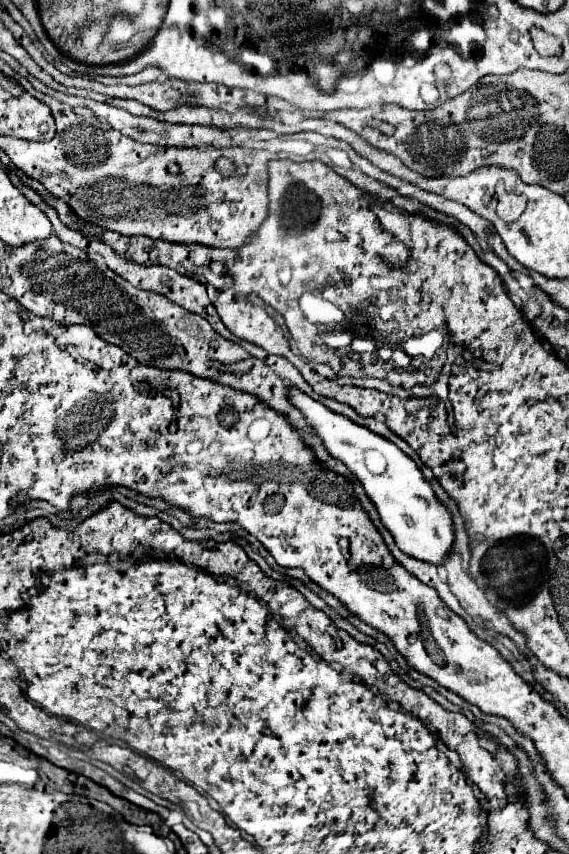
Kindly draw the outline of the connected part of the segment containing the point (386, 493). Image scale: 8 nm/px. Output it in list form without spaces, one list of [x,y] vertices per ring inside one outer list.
[[[291,389],[289,399],[307,417],[307,423],[323,439],[333,459],[343,461],[349,471],[363,483],[369,499],[375,503],[381,515],[383,525],[393,533],[397,547],[409,557],[431,565],[441,565],[453,551],[455,527],[449,509],[437,499],[431,483],[421,475],[415,461],[409,459],[391,441],[383,439],[381,435],[373,435],[373,431],[367,431],[343,415],[333,413],[299,389]]]

